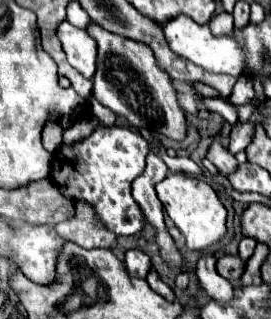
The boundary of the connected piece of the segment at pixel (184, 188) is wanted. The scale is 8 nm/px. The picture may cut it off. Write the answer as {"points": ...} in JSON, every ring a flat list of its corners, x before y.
{"points":[[169,174,165,180,155,184,155,190,157,190,157,196,159,196,167,216,185,236,189,250,207,250,209,246,213,246,215,242,219,242,225,236,227,210,219,202,215,190,207,182,197,180,195,176,187,176,187,174]]}

